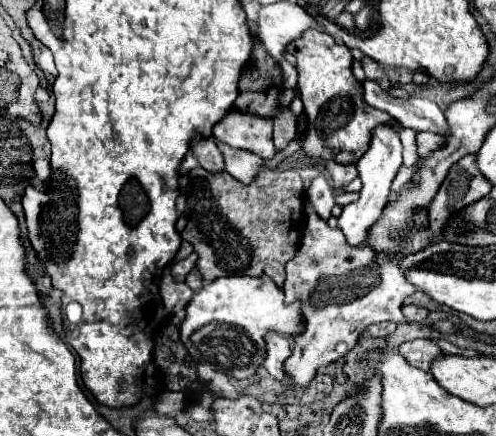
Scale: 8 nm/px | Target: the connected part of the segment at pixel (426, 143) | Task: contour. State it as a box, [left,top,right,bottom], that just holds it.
[417,131,443,157]

